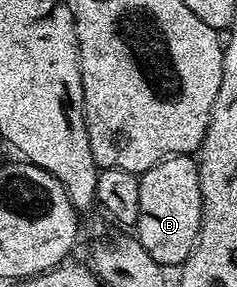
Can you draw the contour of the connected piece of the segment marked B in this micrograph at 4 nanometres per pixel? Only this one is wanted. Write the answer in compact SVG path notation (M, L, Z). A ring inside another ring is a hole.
M191 154L171 156L168 160L157 162L150 170L139 176L139 185L141 186L141 214L139 221L133 225L134 235L141 242L141 246L145 246L145 250L149 250L149 254L159 264L182 265L194 250L195 242L199 239L199 228L203 224L203 199L196 157Z

